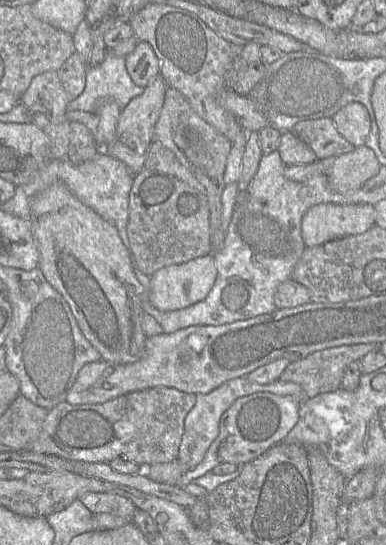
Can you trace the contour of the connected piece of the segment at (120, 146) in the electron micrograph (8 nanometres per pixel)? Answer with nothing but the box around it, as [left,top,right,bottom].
[103,74,167,174]

